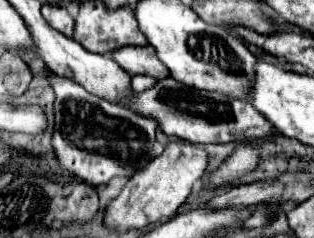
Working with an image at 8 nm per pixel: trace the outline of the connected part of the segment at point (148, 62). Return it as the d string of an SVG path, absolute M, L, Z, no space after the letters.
M153 46L119 48L117 52L113 52L113 60L131 76L143 74L143 76L151 76L155 80L163 80L169 76L169 70L157 58L157 50Z

